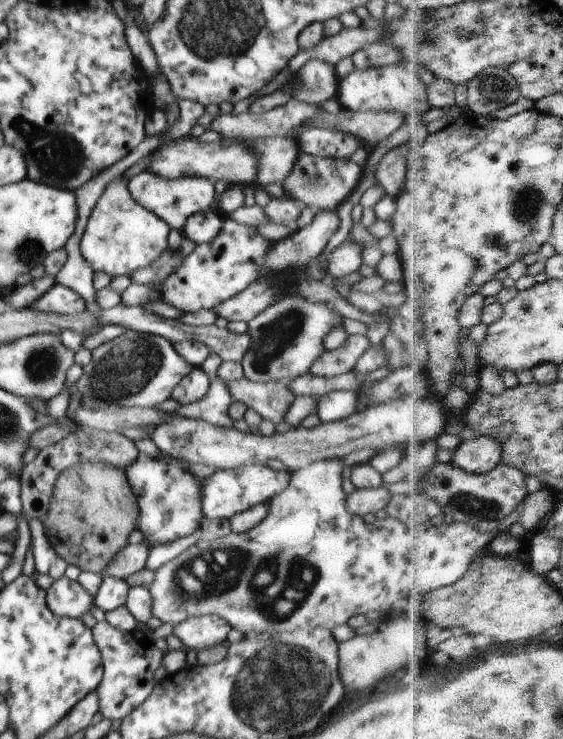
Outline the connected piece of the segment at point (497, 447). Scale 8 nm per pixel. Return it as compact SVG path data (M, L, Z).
M471 435L456 449L455 462L464 468L464 471L472 472L472 474L490 474L492 470L496 470L502 463L504 457L504 444L500 440L492 436L480 436Z

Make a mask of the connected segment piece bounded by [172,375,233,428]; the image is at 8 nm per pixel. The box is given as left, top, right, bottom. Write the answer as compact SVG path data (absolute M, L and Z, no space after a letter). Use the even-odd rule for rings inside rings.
M217 375L210 378L208 392L202 400L182 405L172 414L178 414L183 418L206 420L214 426L232 428L228 408L232 404L232 396L228 390L228 384Z

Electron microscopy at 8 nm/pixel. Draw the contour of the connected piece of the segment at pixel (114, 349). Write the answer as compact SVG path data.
M132 330L98 346L93 353L94 357L83 367L84 374L78 382L66 389L70 398L81 393L80 405L86 408L104 408L112 404L136 408L154 407L170 399L174 388L193 368L175 352L168 340Z

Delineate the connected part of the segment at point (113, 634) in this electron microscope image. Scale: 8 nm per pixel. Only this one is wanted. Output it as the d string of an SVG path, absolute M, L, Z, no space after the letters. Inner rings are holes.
M96 622L92 634L100 656L102 656L102 680L96 688L99 697L99 711L112 722L122 721L136 708L143 704L154 690L157 682L154 673L161 666L162 652L155 642L138 630L121 632L113 628L108 622Z

